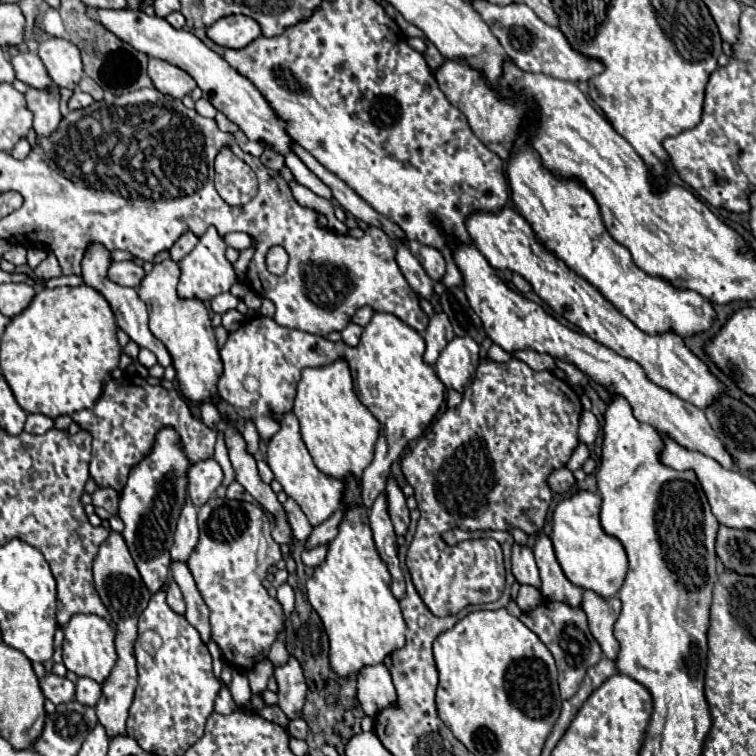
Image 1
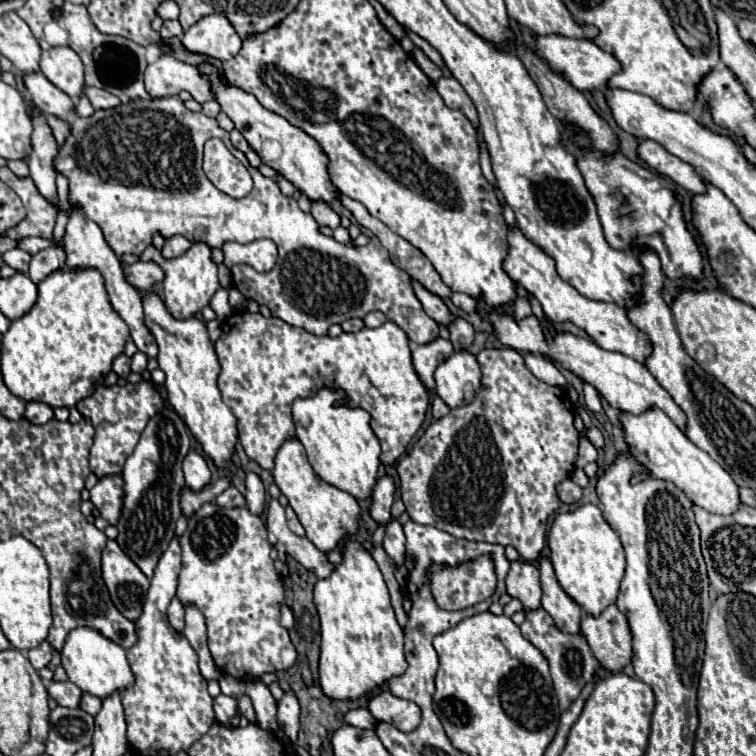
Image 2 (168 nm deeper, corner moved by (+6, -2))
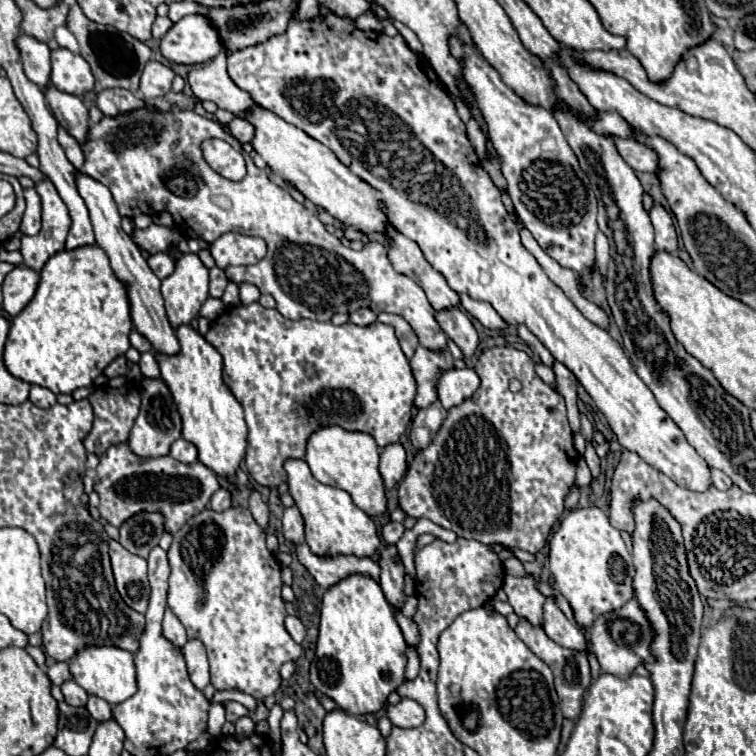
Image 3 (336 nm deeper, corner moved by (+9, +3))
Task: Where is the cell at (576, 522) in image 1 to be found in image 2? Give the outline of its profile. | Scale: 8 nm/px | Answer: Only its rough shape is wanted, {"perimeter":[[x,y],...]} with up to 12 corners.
{"perimeter":[[599,506],[557,514],[547,544],[585,614],[617,600],[619,534]]}

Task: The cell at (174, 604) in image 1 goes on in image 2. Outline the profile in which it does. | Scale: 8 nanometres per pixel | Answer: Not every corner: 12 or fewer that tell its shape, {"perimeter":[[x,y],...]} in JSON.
{"perimeter":[[177,598],[167,608],[169,624],[177,632],[185,626],[185,608]]}

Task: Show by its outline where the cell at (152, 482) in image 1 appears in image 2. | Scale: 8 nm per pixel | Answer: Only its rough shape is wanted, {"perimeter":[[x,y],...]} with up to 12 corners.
{"perimeter":[[167,404],[123,468],[117,544],[153,576],[173,540],[191,450]]}

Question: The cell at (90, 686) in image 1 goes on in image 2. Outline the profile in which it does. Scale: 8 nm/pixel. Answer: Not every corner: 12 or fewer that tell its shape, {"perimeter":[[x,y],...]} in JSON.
{"perimeter":[[83,694],[81,708],[91,716],[101,710],[101,698]]}

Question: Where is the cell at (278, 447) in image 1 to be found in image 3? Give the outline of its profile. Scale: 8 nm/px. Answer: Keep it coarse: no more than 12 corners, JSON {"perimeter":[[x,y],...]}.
{"perimeter":[[286,459],[288,491],[316,555],[370,557],[372,519],[338,487]]}

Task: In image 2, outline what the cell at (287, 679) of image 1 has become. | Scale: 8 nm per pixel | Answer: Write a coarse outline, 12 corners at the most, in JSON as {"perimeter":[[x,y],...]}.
{"perimeter":[[285,692],[277,720],[291,744],[299,732],[299,702]]}

